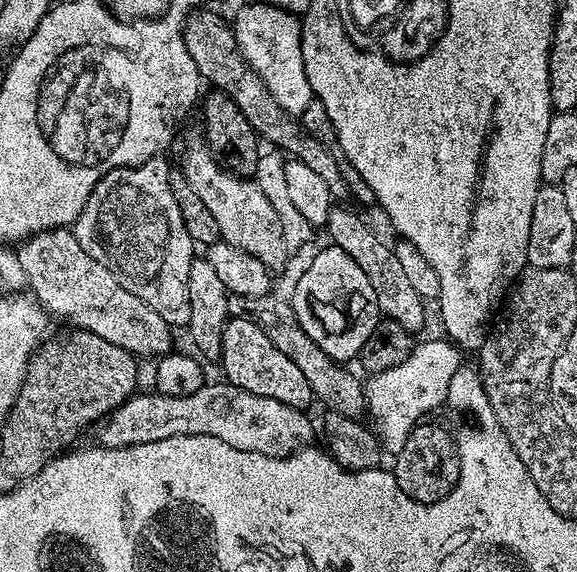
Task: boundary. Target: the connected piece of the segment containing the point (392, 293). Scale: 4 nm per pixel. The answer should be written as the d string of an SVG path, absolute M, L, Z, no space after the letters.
M334 206L330 209L324 225L324 231L330 235L329 243L344 250L344 254L348 254L348 258L352 258L352 262L356 262L356 266L360 266L364 274L368 274L368 282L376 294L378 311L385 319L400 322L400 326L404 326L404 330L409 332L421 333L421 328L426 324L427 301L416 294L416 289L406 277L393 247L389 243L385 244L352 209L346 207L350 206Z

